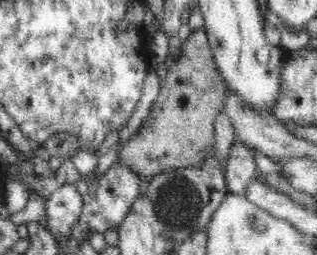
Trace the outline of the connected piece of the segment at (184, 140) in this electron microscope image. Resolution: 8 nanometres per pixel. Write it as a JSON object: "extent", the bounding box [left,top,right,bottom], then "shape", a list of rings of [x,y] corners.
{"extent":[118,31,225,188],"shape":[[[193,31],[181,42],[180,52],[150,114],[118,153],[125,166],[138,172],[143,188],[152,176],[167,168],[200,166],[208,151],[215,149],[213,125],[217,115],[224,113],[225,84],[215,66],[206,32]]]}

